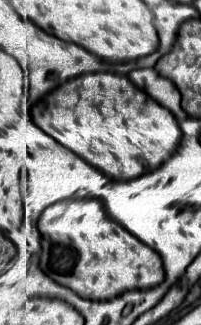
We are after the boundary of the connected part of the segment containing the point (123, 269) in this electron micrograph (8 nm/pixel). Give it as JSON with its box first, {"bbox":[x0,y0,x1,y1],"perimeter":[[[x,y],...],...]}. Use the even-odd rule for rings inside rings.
{"bbox":[38,199,164,299],"perimeter":[[[76,199],[76,201],[60,201],[44,209],[38,219],[38,229],[42,233],[42,255],[40,255],[40,269],[54,279],[56,283],[70,287],[80,297],[86,299],[112,299],[130,289],[148,289],[160,285],[164,281],[164,267],[162,259],[152,251],[148,245],[138,241],[130,231],[118,225],[114,219],[106,215],[100,201],[96,199]]]}

